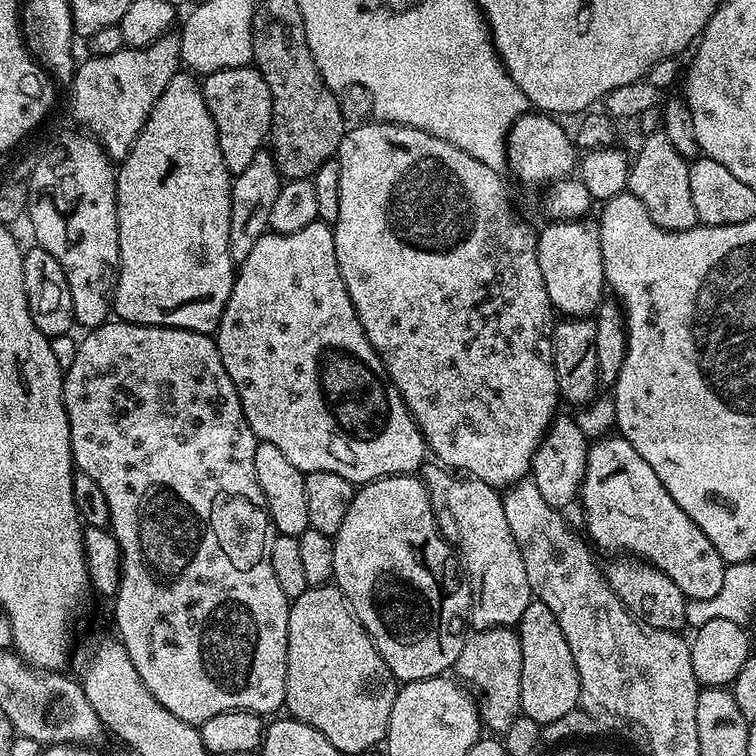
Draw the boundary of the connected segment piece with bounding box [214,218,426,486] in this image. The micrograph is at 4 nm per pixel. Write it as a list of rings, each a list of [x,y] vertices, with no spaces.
[[[319,218],[313,224],[302,226],[302,230],[294,230],[294,234],[269,230],[262,238],[258,238],[254,250],[250,250],[250,255],[246,257],[246,262],[242,262],[235,269],[230,298],[226,302],[220,325],[216,327],[214,339],[218,346],[218,354],[222,358],[222,366],[226,366],[226,374],[230,374],[234,390],[238,390],[244,417],[257,441],[278,446],[278,450],[282,450],[282,454],[286,454],[286,459],[294,462],[294,466],[298,466],[300,472],[307,474],[326,470],[330,474],[342,474],[342,478],[346,478],[353,486],[363,486],[371,480],[381,480],[384,476],[407,476],[419,473],[423,469],[426,463],[424,435],[414,422],[402,394],[384,369],[382,358],[378,358],[374,346],[370,346],[362,330],[362,322],[358,322],[354,302],[350,302],[346,282],[342,282],[342,274],[338,270],[334,231]]]

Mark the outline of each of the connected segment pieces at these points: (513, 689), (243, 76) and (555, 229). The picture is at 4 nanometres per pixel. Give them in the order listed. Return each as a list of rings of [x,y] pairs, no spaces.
[[[512,628],[469,631],[456,659],[454,672],[473,693],[479,694],[480,718],[483,727],[492,731],[489,733],[503,734],[510,722],[521,715],[522,648],[517,633]]]
[[[249,66],[209,72],[203,77],[202,87],[210,118],[214,118],[218,130],[222,162],[226,162],[229,173],[235,177],[254,162],[254,154],[261,152],[269,139],[272,130],[270,86],[266,86],[266,78],[262,78],[255,66]]]
[[[592,218],[554,220],[545,225],[536,237],[536,253],[552,307],[564,318],[591,317],[606,296],[600,225]]]

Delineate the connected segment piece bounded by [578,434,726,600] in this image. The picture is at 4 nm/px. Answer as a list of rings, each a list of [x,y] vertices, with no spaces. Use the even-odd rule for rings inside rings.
[[[609,434],[591,441],[578,504],[579,507],[584,507],[584,524],[588,527],[587,539],[597,549],[600,547],[604,552],[627,554],[652,564],[674,580],[688,600],[709,600],[714,598],[714,594],[718,594],[718,590],[722,590],[726,565],[718,550],[714,550],[714,542],[710,542],[710,538],[706,538],[706,534],[702,534],[702,530],[698,530],[696,523],[688,517],[686,510],[682,510],[682,506],[678,506],[678,502],[670,498],[658,474],[650,470],[650,462],[646,462],[646,458],[642,458],[642,454],[638,454],[638,450],[634,450],[634,446],[630,446],[624,436]]]

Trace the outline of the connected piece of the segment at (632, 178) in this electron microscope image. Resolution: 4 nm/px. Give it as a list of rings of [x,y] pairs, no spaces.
[[[662,130],[645,135],[640,141],[642,141],[640,149],[637,150],[636,156],[634,152],[634,159],[631,161],[628,169],[627,191],[632,192],[634,198],[638,198],[638,202],[642,202],[642,206],[646,206],[648,216],[656,223],[656,225],[658,225],[659,228],[665,228],[667,232],[685,232],[686,230],[697,227],[698,221],[696,219],[696,211],[694,210],[694,201],[690,199],[690,174],[688,173],[689,161],[682,154],[678,154],[678,150],[674,150],[674,146],[670,146],[670,138],[666,138],[666,134]]]

